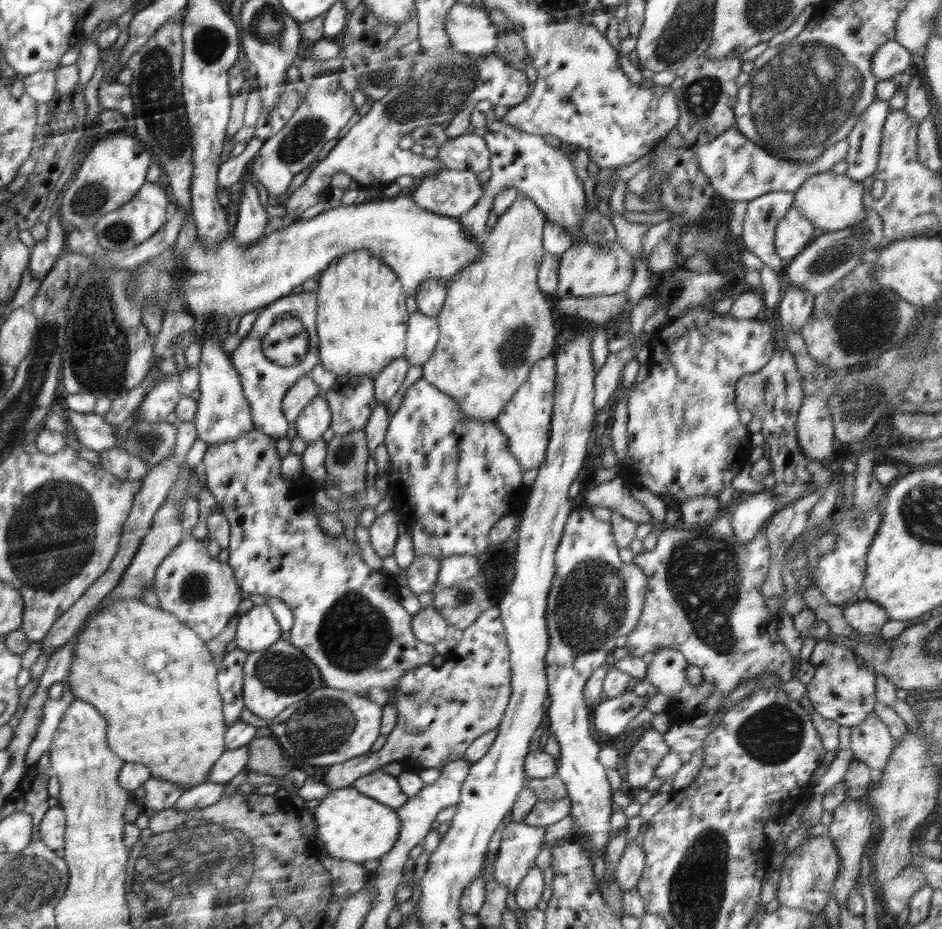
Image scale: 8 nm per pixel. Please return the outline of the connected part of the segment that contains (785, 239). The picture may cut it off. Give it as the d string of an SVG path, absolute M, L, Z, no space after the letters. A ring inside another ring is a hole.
M790 208L775 230L776 254L786 262L790 261L813 241L816 227L796 208Z

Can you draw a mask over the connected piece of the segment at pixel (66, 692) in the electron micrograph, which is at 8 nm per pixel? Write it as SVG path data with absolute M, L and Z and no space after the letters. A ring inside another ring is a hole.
M64 686L62 696L57 699L48 697L48 700L44 702L36 736L25 754L23 775L31 769L31 766L41 762L41 759L47 754L47 748L57 732L61 718L74 699L75 696L70 687Z

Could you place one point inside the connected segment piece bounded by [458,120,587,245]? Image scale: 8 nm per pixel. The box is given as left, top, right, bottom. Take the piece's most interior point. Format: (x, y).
(523, 161)

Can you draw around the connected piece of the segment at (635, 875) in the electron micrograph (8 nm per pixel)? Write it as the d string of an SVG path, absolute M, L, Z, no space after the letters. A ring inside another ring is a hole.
M638 842L627 843L615 871L615 881L624 891L635 888L645 865L645 852Z

